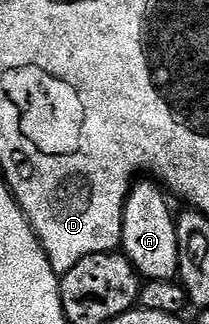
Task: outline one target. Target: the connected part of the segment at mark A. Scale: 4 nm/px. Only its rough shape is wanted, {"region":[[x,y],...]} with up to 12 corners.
{"region":[[138,180],[125,200],[121,249],[145,281],[179,271],[166,190]]}

